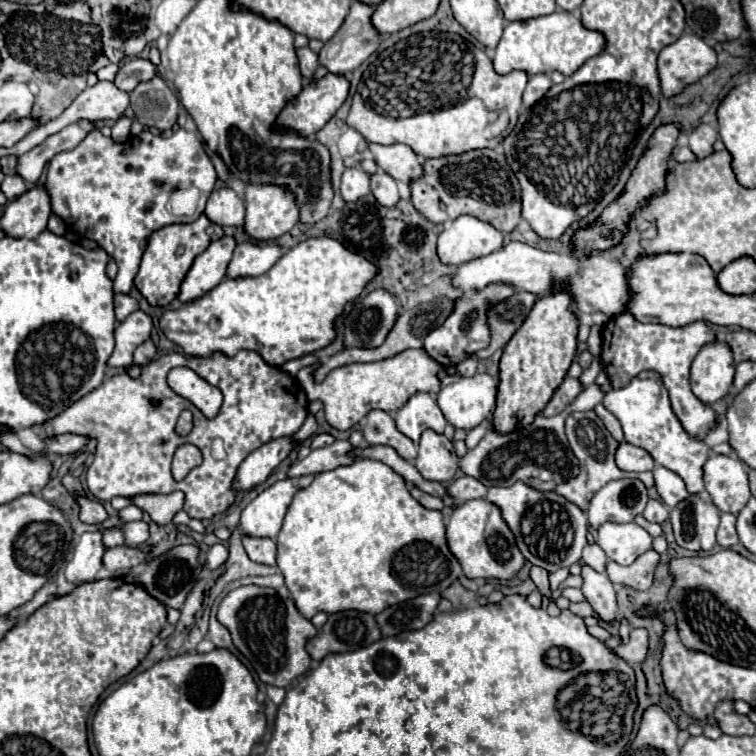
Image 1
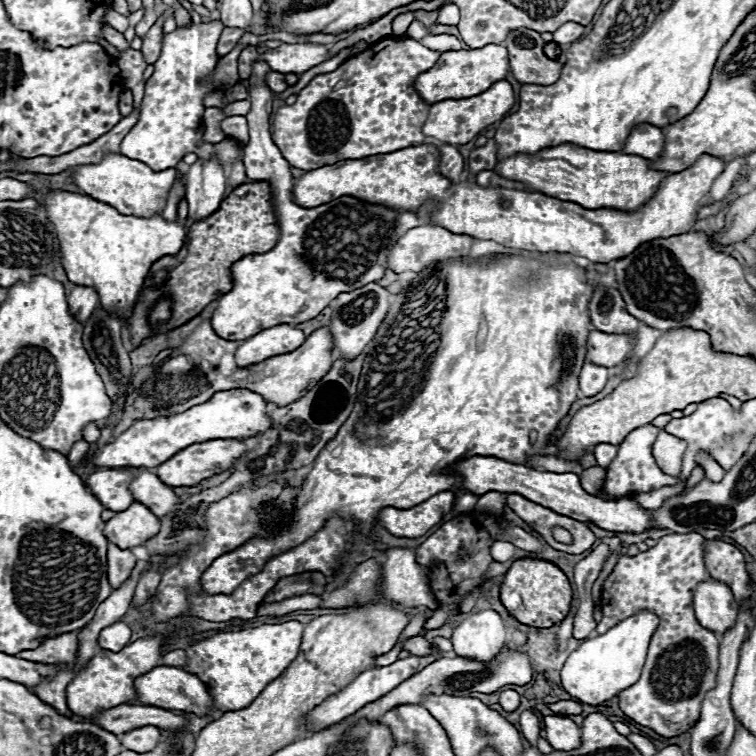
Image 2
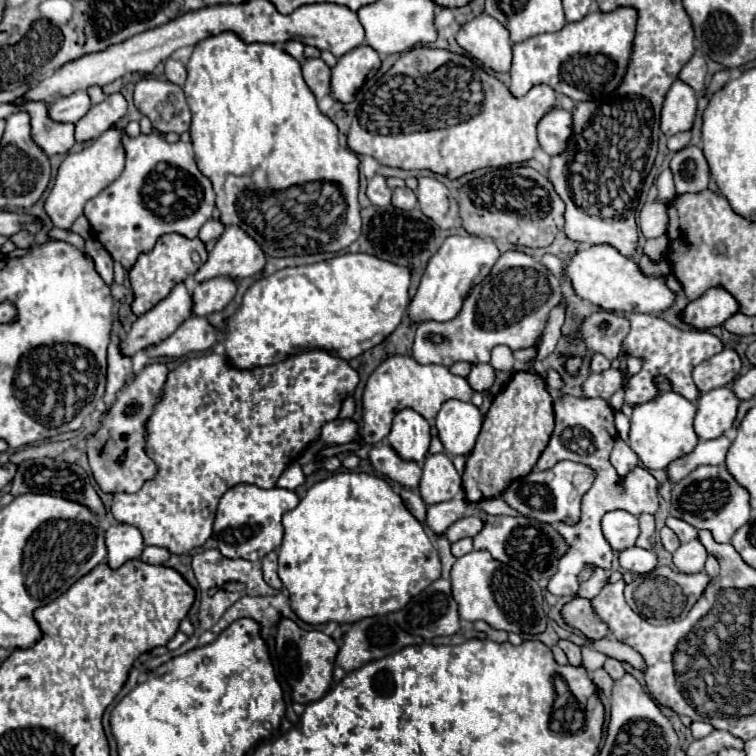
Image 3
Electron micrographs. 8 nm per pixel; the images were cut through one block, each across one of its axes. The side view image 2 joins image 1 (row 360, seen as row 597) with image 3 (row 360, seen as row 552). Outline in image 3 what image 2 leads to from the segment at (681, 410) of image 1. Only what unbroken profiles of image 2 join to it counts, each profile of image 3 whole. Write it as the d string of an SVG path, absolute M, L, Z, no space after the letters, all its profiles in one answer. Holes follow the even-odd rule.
M626 314L626 318L630 320L630 332L628 336L622 340L622 350L620 356L634 356L642 362L642 370L634 376L628 378L626 384L626 402L630 406L642 404L652 400L654 394L654 378L658 374L666 376L672 384L672 390L682 394L686 400L694 402L698 398L698 388L692 380L692 370L696 364L704 362L706 358L718 354L724 350L724 344L718 336L710 334L708 330L682 330L676 328L672 324L668 324L666 320L658 318L658 316L650 316L650 314Z

